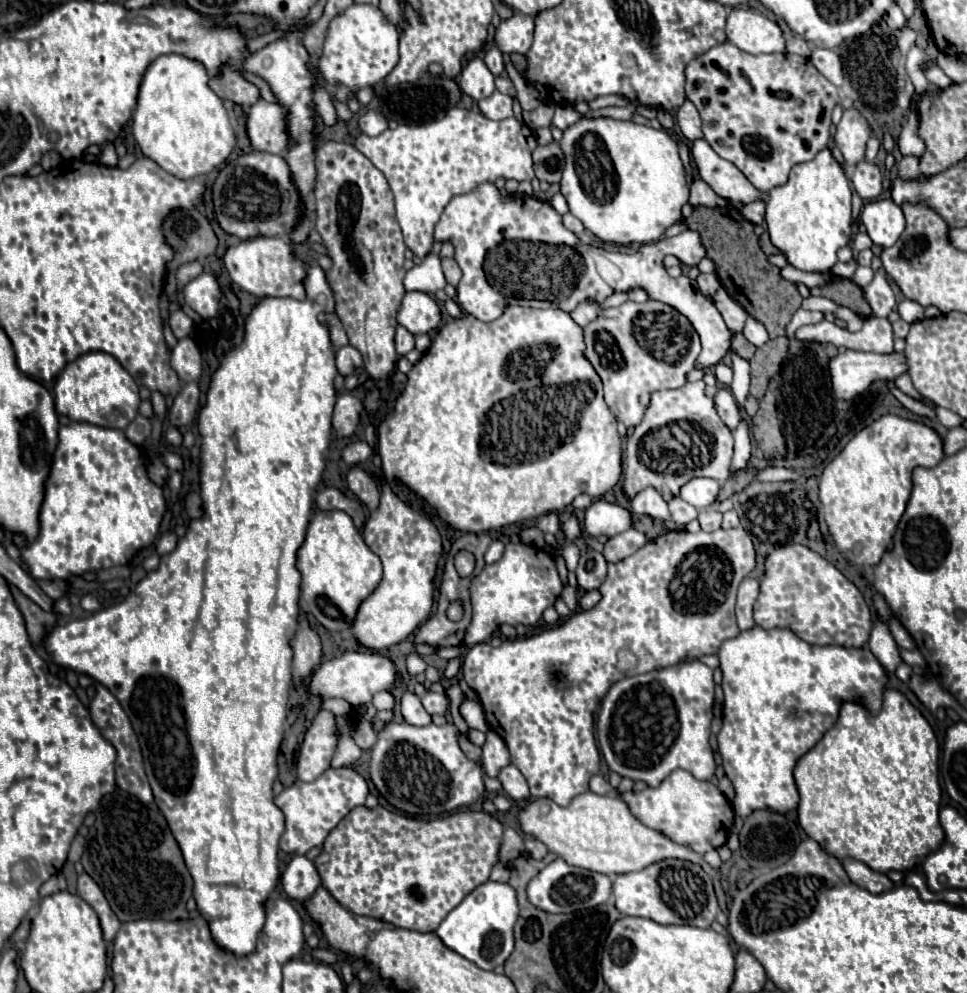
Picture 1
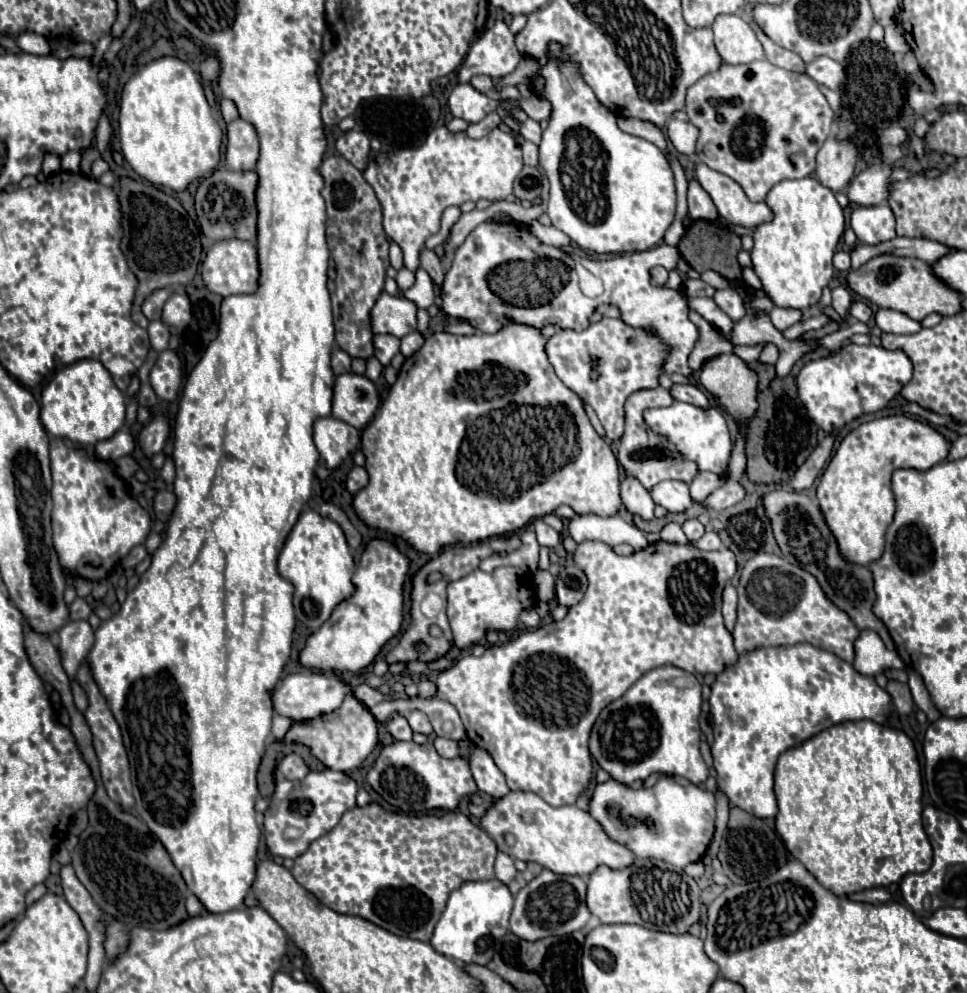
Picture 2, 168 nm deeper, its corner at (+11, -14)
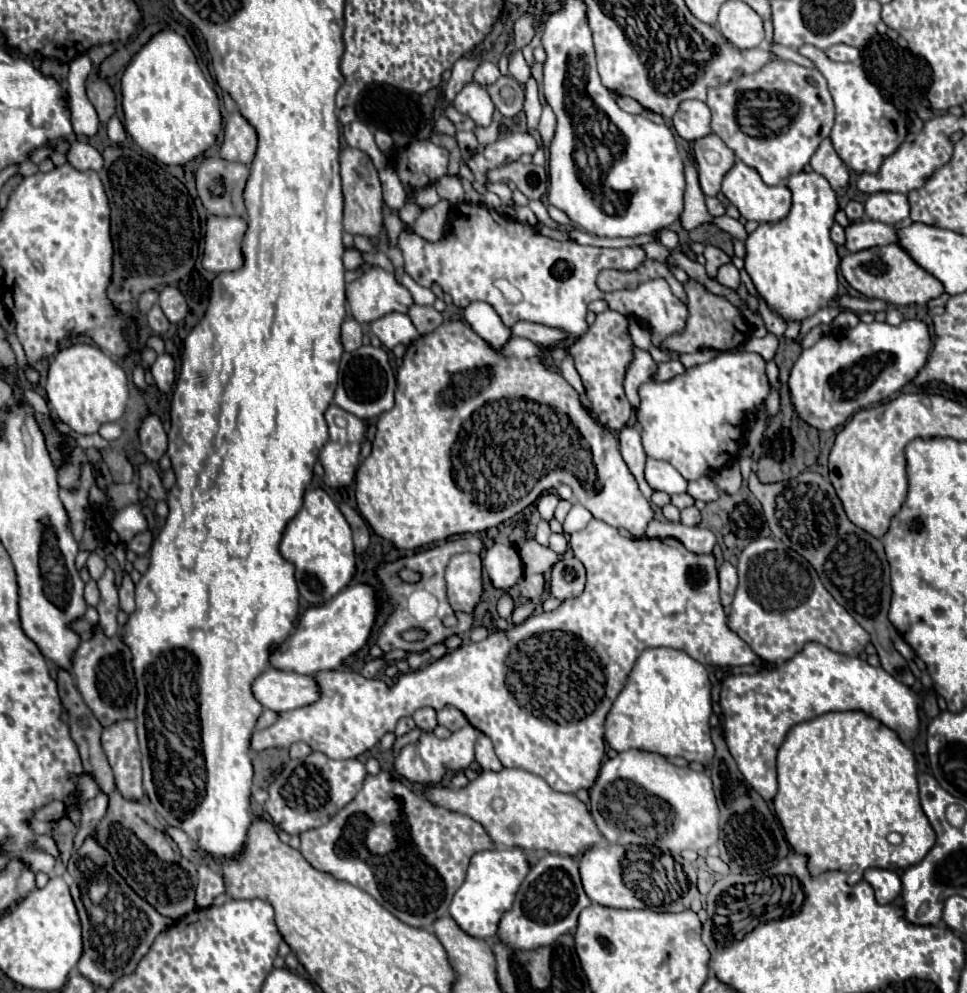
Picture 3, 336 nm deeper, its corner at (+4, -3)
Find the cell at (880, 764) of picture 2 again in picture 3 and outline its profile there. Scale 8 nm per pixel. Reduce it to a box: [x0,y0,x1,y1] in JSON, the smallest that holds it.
[773,711,935,883]

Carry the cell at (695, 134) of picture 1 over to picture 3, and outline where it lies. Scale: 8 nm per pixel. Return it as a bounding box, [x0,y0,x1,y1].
[673,101,711,139]

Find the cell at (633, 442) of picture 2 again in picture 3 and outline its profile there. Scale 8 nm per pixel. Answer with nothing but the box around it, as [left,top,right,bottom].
[625,349,657,411]

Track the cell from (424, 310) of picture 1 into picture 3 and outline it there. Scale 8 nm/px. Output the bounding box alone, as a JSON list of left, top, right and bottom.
[347,267,413,323]

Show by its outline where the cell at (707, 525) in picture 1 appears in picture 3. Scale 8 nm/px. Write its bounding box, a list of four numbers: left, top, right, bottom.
[681,507,701,525]

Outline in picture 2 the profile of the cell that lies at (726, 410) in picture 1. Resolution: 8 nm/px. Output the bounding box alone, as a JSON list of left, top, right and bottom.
[670,384,710,408]

